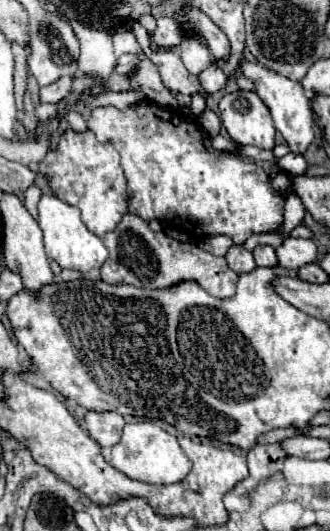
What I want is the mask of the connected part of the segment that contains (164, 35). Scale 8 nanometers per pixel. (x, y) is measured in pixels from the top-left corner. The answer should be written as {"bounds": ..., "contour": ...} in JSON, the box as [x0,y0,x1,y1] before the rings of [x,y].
{"bounds":[153,16,183,48],"contour":[[[159,16],[157,18],[157,28],[153,32],[153,42],[161,48],[173,48],[183,40],[181,30],[177,30],[175,22],[169,16]]]}

